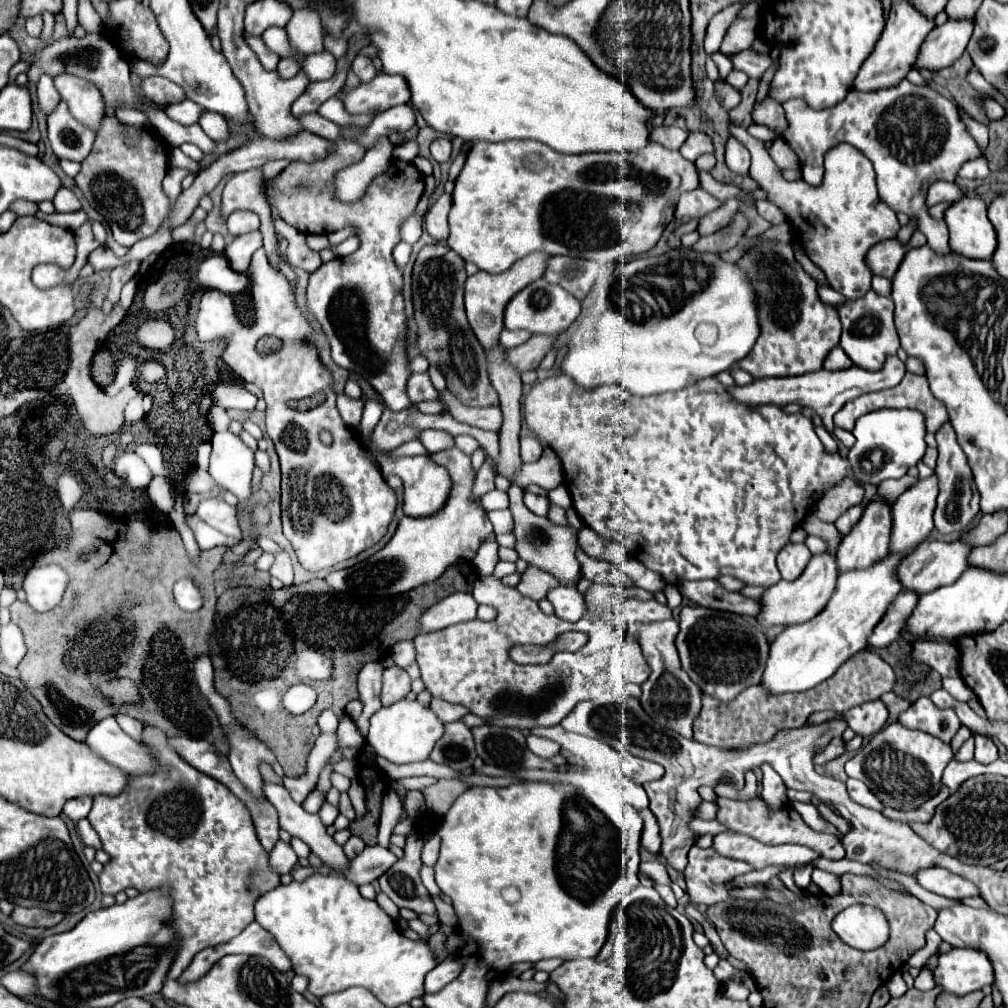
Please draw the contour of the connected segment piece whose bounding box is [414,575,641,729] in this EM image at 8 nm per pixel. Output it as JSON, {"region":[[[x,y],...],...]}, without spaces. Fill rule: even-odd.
{"region":[[[484,577],[484,587],[500,587],[500,589],[506,589],[506,593],[504,593],[504,597],[502,597],[502,611],[498,613],[498,617],[491,622],[484,622],[479,620],[478,618],[473,619],[472,621],[467,621],[464,623],[459,623],[456,625],[452,625],[452,627],[448,627],[448,629],[444,629],[444,631],[436,631],[436,633],[428,633],[428,635],[418,635],[416,639],[414,639],[414,645],[416,645],[416,659],[418,659],[418,667],[420,667],[420,671],[422,671],[422,679],[424,679],[424,683],[426,683],[426,689],[434,695],[434,697],[438,697],[438,699],[444,699],[444,701],[456,701],[456,703],[460,703],[460,705],[464,705],[464,707],[468,707],[474,715],[478,715],[478,717],[484,717],[484,719],[492,719],[492,717],[498,717],[498,715],[530,715],[532,719],[530,719],[530,729],[532,727],[538,727],[538,725],[542,725],[542,727],[550,727],[550,725],[558,725],[580,701],[596,701],[598,705],[616,705],[616,703],[624,703],[628,697],[636,698],[639,700],[641,695],[641,686],[637,684],[627,684],[620,685],[618,684],[619,676],[618,674],[613,673],[612,665],[608,667],[608,659],[610,659],[610,649],[616,649],[620,643],[624,643],[624,639],[626,639],[626,629],[624,627],[610,627],[613,626],[613,622],[615,622],[616,614],[620,611],[619,608],[615,608],[615,617],[614,615],[609,615],[612,611],[612,607],[614,607],[614,601],[620,601],[620,593],[610,593],[610,595],[604,595],[602,599],[600,597],[592,597],[592,591],[586,595],[586,601],[588,601],[588,613],[580,619],[580,621],[576,621],[576,623],[570,623],[570,621],[564,621],[564,619],[558,619],[556,615],[552,615],[552,617],[548,617],[548,615],[544,615],[542,611],[540,611],[540,607],[538,607],[538,603],[536,601],[532,601],[532,599],[528,599],[528,597],[524,597],[524,595],[520,595],[520,591],[516,591],[514,587],[508,587],[508,585],[504,585],[500,579],[496,579],[496,577]],[[566,631],[584,631],[584,633],[588,633],[588,643],[580,649],[580,651],[576,651],[576,653],[568,653],[568,651],[558,651],[556,655],[554,655],[554,659],[548,663],[548,665],[518,665],[518,663],[514,663],[512,659],[510,659],[510,655],[508,655],[508,651],[510,651],[510,647],[514,647],[514,645],[544,645],[544,643],[552,643],[552,641],[556,641],[556,637],[560,635],[560,633],[566,633]]]}

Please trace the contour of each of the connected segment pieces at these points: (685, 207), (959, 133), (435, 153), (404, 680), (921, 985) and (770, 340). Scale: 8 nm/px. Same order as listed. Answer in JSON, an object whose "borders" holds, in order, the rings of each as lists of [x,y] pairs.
{"borders":[[[[702,187],[694,189],[694,191],[688,191],[688,193],[682,193],[678,205],[676,205],[676,213],[674,217],[678,221],[684,221],[684,219],[698,219],[698,217],[704,217],[712,211],[716,211],[718,207],[722,207],[724,203],[716,197],[712,197],[710,193],[706,193]]],[[[902,79],[900,85],[888,89],[868,93],[852,89],[838,107],[818,111],[804,99],[788,99],[782,107],[788,123],[782,137],[798,155],[806,183],[820,185],[826,151],[840,143],[850,143],[872,161],[880,199],[896,213],[906,213],[916,219],[918,229],[928,237],[928,247],[932,247],[932,251],[940,255],[950,253],[946,223],[930,217],[926,193],[934,181],[954,181],[958,169],[966,161],[982,155],[952,101],[930,87],[912,85],[908,79]]],[[[436,139],[432,143],[432,157],[438,161],[438,163],[444,163],[450,159],[450,153],[452,153],[452,143],[448,139]]],[[[388,667],[384,671],[382,705],[392,705],[410,693],[410,675],[400,667]]],[[[922,967],[920,975],[914,979],[914,987],[916,987],[916,989],[920,989],[920,991],[928,991],[928,989],[932,989],[934,985],[936,985],[936,983],[934,983],[932,975],[928,973],[928,969],[924,969],[924,967]]],[[[758,243],[740,261],[744,273],[752,279],[760,307],[760,339],[752,351],[738,363],[754,379],[790,377],[822,369],[824,357],[840,341],[840,317],[832,305],[820,303],[816,281],[794,259],[790,243]]]]}

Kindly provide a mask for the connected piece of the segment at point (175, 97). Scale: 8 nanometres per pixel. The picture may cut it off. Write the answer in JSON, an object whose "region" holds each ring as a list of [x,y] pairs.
{"region":[[[164,77],[142,79],[140,87],[142,87],[144,97],[156,105],[172,105],[172,103],[180,103],[186,99],[184,89],[180,89],[176,83],[164,79]]]}

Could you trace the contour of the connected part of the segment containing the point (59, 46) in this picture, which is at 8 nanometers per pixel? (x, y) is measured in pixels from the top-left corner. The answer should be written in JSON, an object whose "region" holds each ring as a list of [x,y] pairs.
{"region":[[[88,33],[84,39],[66,37],[66,39],[54,41],[54,43],[46,45],[38,55],[34,55],[30,63],[32,63],[32,67],[28,71],[30,83],[38,83],[38,77],[42,73],[56,77],[56,75],[68,71],[72,75],[78,75],[82,79],[96,83],[104,101],[114,109],[118,109],[120,103],[136,103],[138,101],[134,87],[130,83],[130,65],[126,63],[126,59],[120,55],[120,51],[102,33]]]}

